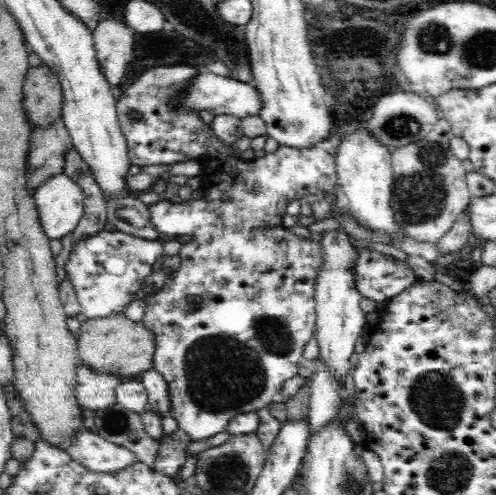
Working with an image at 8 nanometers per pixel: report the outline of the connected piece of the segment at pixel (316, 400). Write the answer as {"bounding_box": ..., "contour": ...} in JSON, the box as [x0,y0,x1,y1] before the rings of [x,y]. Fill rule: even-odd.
{"bounding_box":[308,359,339,434],"contour":[[[316,359],[310,362],[314,374],[308,382],[310,386],[310,406],[308,406],[308,423],[310,423],[310,434],[330,422],[335,411],[338,410],[339,398],[338,387],[332,381],[327,368],[321,364],[321,360]]]}

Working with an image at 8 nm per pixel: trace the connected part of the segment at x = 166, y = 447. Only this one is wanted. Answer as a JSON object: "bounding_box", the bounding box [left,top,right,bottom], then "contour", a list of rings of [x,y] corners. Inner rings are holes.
{"bounding_box":[151,429,192,477],"contour":[[[178,429],[175,434],[163,435],[159,440],[158,452],[151,465],[152,470],[167,477],[175,475],[186,462],[186,448],[192,444],[188,433]]]}

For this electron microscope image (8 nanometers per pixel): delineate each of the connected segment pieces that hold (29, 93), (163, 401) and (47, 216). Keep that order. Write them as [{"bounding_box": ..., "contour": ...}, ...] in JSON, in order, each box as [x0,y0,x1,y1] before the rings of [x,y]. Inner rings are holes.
[{"bounding_box":[22,63,62,127],"contour":[[[42,63],[38,67],[30,67],[26,74],[26,80],[22,84],[26,114],[29,115],[30,125],[33,127],[49,127],[55,119],[60,119],[62,110],[62,87],[58,75],[54,74],[52,67]]]},{"bounding_box":[136,368,170,419],"contour":[[[152,368],[139,375],[136,380],[144,386],[149,397],[149,406],[146,412],[157,413],[162,419],[170,412],[169,384],[166,380]]]},{"bounding_box":[32,172,85,240],"contour":[[[62,172],[51,175],[32,193],[49,240],[60,240],[72,232],[85,213],[82,188]]]}]

